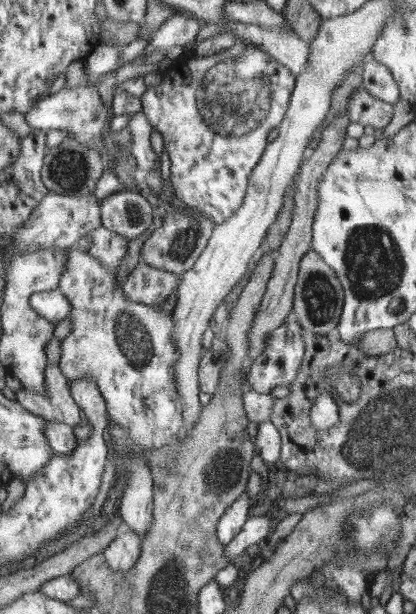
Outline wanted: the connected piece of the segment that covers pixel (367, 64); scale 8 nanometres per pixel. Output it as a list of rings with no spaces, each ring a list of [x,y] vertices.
[[[368,58],[362,64],[361,87],[373,98],[393,106],[399,101],[398,87],[391,74],[379,62]]]

